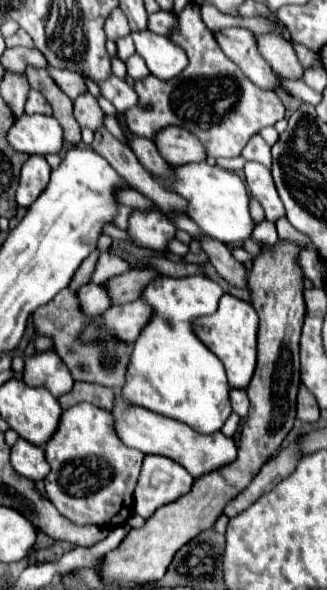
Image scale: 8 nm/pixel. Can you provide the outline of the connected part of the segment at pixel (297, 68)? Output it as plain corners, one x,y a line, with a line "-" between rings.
268,32
262,36
256,36
262,56
266,56
268,64
284,78
300,80
304,74
304,68
300,64
290,41
278,38
276,34

